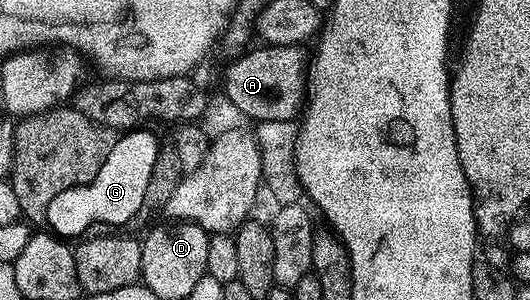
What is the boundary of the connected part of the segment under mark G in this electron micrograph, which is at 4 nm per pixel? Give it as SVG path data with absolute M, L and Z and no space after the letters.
M134 129L120 135L113 143L110 154L99 172L85 184L76 183L56 195L50 204L52 215L63 215L75 232L81 232L95 224L119 226L127 223L141 208L153 168L159 154L159 144L150 129Z

